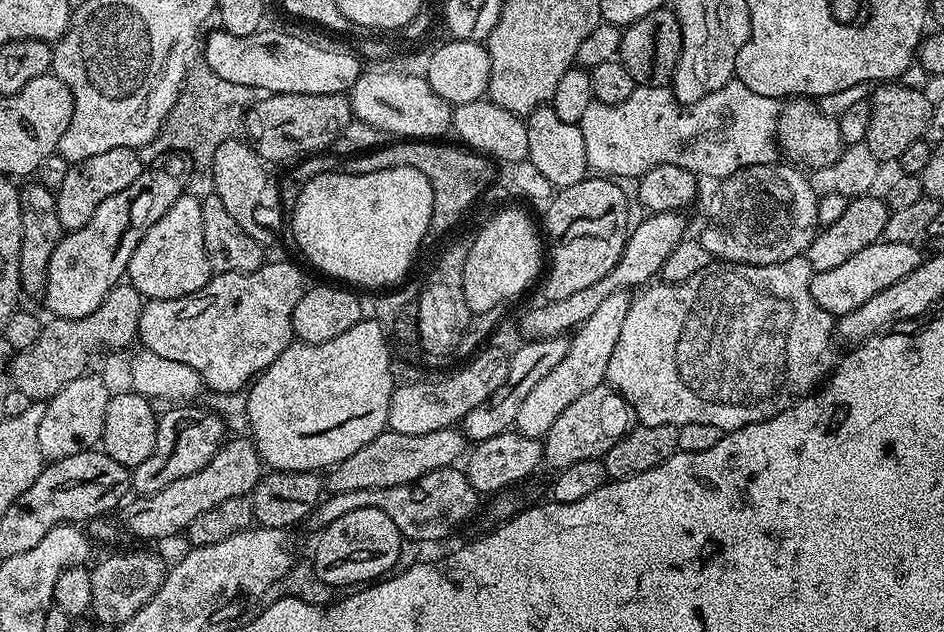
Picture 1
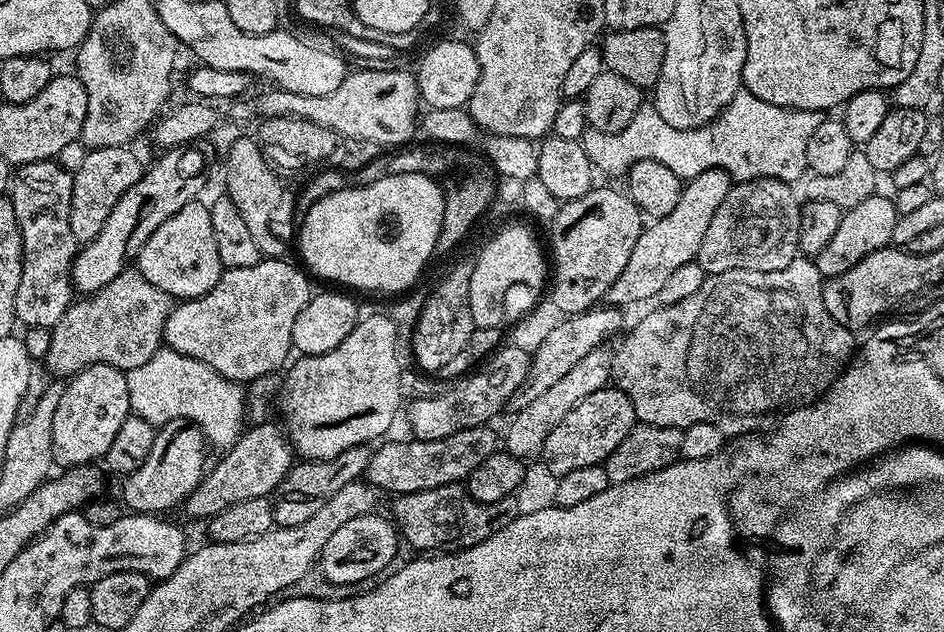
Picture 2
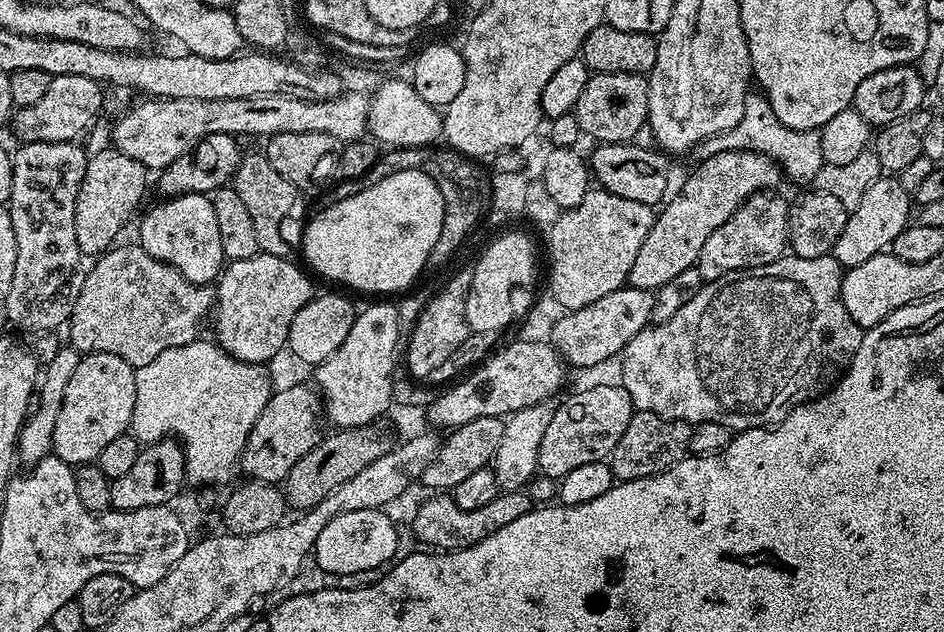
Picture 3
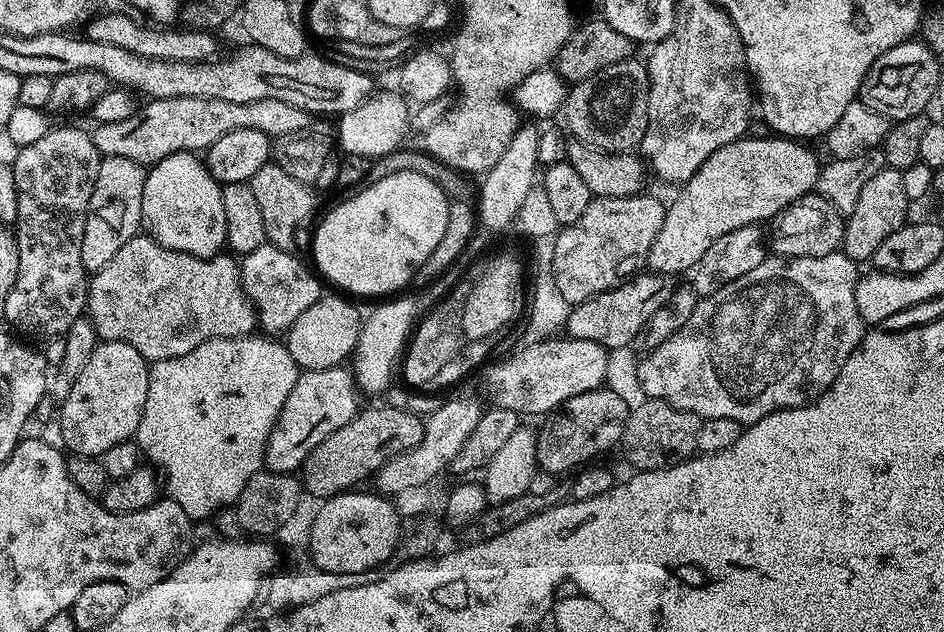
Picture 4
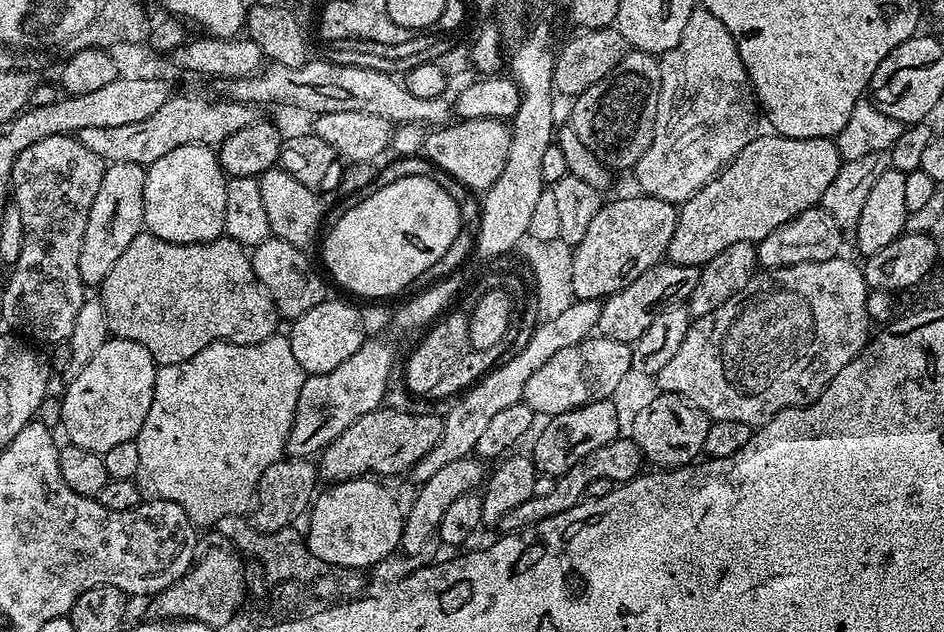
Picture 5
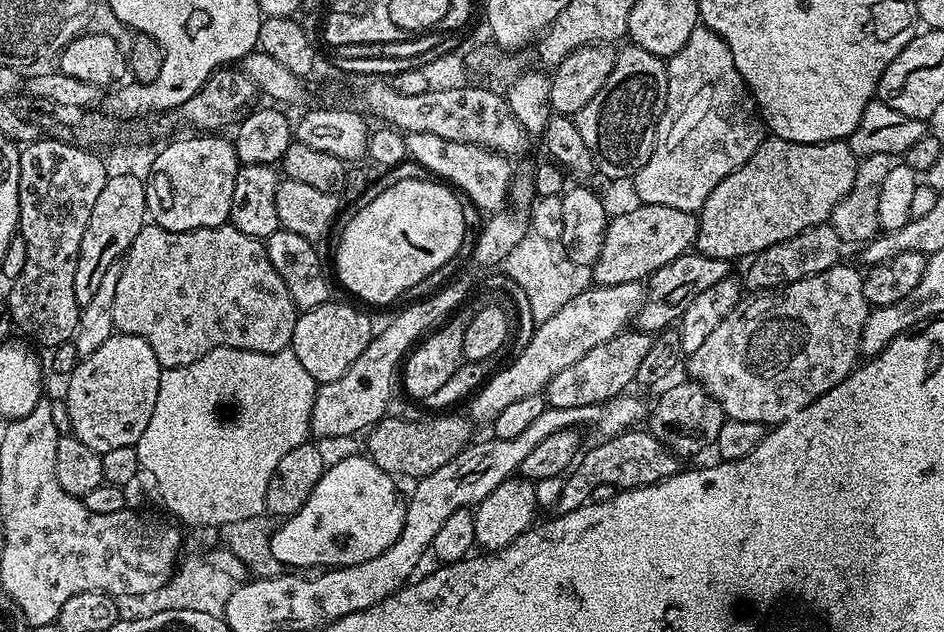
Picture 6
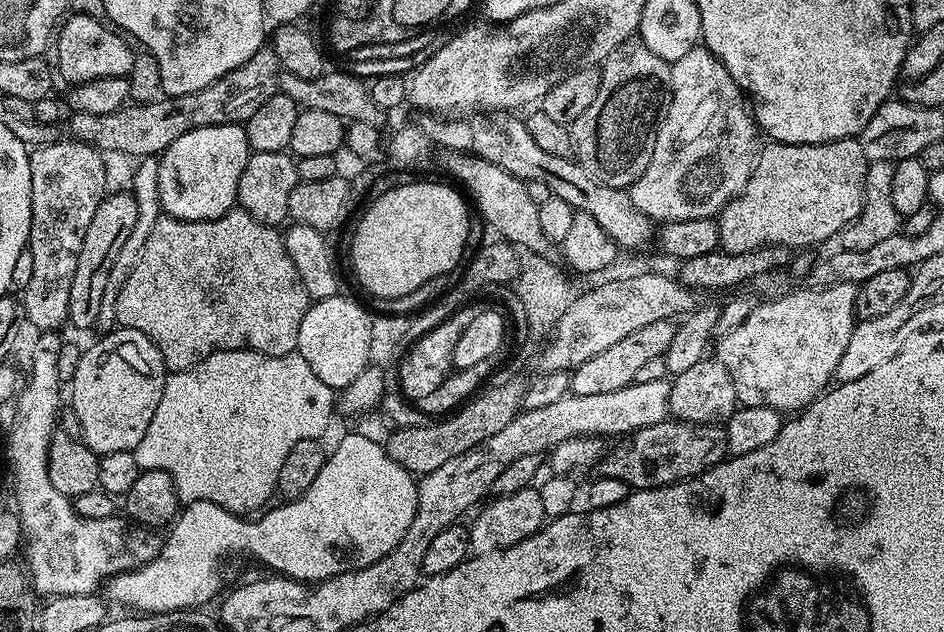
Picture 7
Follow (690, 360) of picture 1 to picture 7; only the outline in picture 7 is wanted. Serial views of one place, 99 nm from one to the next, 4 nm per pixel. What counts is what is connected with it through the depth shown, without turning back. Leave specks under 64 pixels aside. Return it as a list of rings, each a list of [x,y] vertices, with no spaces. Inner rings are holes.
[[[835,284],[834,286],[826,286],[825,288],[817,288],[815,286],[803,286],[804,288],[796,288],[793,292],[788,292],[785,296],[780,296],[777,300],[768,300],[757,303],[756,309],[750,314],[750,318],[746,318],[746,322],[742,322],[742,326],[735,327],[730,330],[730,334],[719,337],[714,344],[715,359],[720,360],[722,366],[726,368],[730,374],[730,378],[734,382],[734,390],[736,391],[737,401],[743,407],[750,408],[752,406],[764,406],[772,408],[781,414],[796,414],[801,410],[813,404],[817,396],[821,395],[829,387],[830,381],[835,377],[838,362],[842,362],[842,354],[846,351],[846,346],[850,346],[850,334],[855,330],[858,323],[856,319],[856,289],[855,284]]]

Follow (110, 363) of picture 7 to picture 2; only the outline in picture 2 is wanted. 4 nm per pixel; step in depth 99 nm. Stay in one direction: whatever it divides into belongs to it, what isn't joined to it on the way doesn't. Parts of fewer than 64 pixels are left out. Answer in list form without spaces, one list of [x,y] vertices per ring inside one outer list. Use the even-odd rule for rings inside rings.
[[[95,364],[86,370],[77,372],[64,384],[64,393],[58,398],[58,406],[54,410],[50,438],[52,439],[52,459],[61,469],[77,468],[80,464],[92,464],[99,461],[110,450],[110,442],[114,442],[114,434],[118,432],[122,422],[130,415],[130,394],[128,393],[128,377],[121,369],[109,364]]]

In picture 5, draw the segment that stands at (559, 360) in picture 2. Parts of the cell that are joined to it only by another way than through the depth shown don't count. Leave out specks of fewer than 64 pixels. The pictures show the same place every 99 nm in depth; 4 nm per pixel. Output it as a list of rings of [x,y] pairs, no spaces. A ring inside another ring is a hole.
[[[661,262],[650,266],[646,274],[642,274],[634,282],[630,282],[630,286],[618,290],[601,303],[600,317],[596,323],[599,335],[608,336],[612,340],[629,346],[635,344],[638,338],[642,338],[642,334],[646,334],[646,326],[654,322],[654,318],[666,305],[675,300],[687,301],[692,295],[694,286],[698,286],[699,277],[700,268],[678,266],[671,262]]]

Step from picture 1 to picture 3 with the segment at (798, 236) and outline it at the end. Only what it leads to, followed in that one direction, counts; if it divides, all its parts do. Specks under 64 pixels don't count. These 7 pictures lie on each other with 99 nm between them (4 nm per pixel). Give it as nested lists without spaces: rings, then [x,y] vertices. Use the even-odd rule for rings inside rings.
[[[772,190],[753,192],[745,204],[734,210],[730,219],[722,222],[722,226],[718,226],[718,230],[714,230],[710,238],[706,238],[706,246],[702,246],[702,254],[698,261],[701,277],[705,281],[717,280],[727,272],[757,268],[785,255],[788,248],[790,204],[776,195],[780,194]]]

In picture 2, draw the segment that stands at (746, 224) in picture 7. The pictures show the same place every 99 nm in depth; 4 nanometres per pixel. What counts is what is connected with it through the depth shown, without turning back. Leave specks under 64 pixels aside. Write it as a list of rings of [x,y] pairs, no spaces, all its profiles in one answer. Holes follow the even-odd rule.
[[[720,168],[708,169],[704,173],[689,179],[680,189],[678,206],[670,210],[670,214],[657,216],[651,221],[652,224],[643,229],[640,237],[634,242],[634,248],[630,250],[630,256],[626,258],[626,266],[622,266],[622,272],[614,278],[614,282],[609,285],[606,300],[612,306],[625,306],[624,304],[636,304],[639,300],[648,300],[659,297],[662,286],[666,286],[666,278],[678,270],[686,262],[697,259],[702,246],[702,238],[706,238],[706,226],[710,226],[710,218],[714,218],[714,210],[722,204],[722,198],[726,196],[733,186],[733,179]]]

